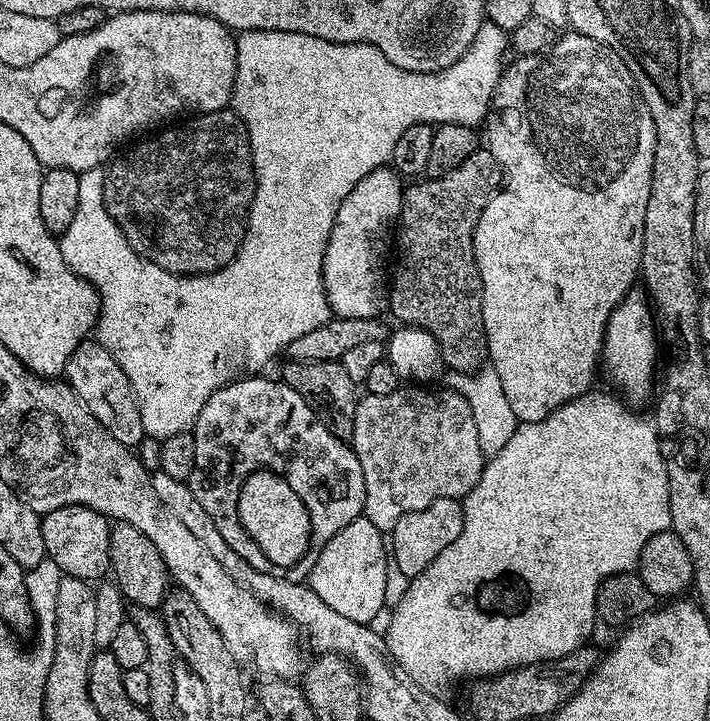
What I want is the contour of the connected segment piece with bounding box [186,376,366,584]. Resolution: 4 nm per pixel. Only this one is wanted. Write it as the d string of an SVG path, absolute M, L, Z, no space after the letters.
M252 376L249 380L237 378L217 388L210 398L206 398L206 406L196 419L197 424L192 427L194 438L194 470L190 474L187 486L198 498L198 502L205 508L206 514L210 514L214 521L214 530L226 538L226 546L238 554L254 570L259 572L272 572L273 565L266 554L259 548L240 524L238 514L238 498L244 479L256 469L268 469L282 476L286 482L292 480L290 488L298 494L298 498L305 503L309 511L309 520L312 523L311 547L302 554L302 558L292 568L287 569L286 577L290 582L303 584L308 575L314 570L314 562L318 562L318 554L342 526L350 526L359 516L364 515L364 503L366 502L366 482L362 478L362 462L358 462L356 451L351 443L345 442L339 436L335 436L320 419L315 408L298 394L283 379L267 380L264 376Z

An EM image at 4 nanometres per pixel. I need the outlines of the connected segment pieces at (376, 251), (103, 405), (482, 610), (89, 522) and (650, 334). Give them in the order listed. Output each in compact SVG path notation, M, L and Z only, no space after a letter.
M385 166L374 170L370 174L366 174L366 178L362 178L362 182L358 182L358 186L354 186L354 190L350 190L350 194L346 194L346 198L338 206L338 214L334 218L334 226L330 230L330 238L326 242L326 250L324 251L324 289L326 290L326 298L328 305L332 308L335 315L342 318L370 318L377 319L381 314L380 311L385 311L388 308L388 293L389 285L386 283L386 272L384 276L384 255L388 252L388 231L393 231L394 225L400 219L400 208L404 204L404 190L406 184L399 172L391 167Z
M95 339L83 340L74 350L74 354L70 354L63 375L67 384L78 394L78 398L82 398L90 414L94 414L94 418L98 418L98 422L102 422L102 426L106 426L106 430L110 430L110 434L118 438L118 442L135 449L136 443L145 439L138 402L126 374L122 374L122 366L114 362L110 350L106 350Z
M590 390L558 406L558 410L542 418L542 422L520 424L517 427L514 438L510 438L510 442L506 442L506 446L502 446L502 450L495 452L485 463L482 478L478 478L474 490L463 497L462 534L458 534L458 538L454 538L454 542L450 542L450 546L446 546L446 550L442 550L442 554L438 554L438 558L434 558L434 562L422 570L422 574L407 581L408 589L388 620L386 651L395 667L418 686L422 686L422 690L444 694L448 684L455 680L471 681L473 678L498 676L510 668L521 668L527 664L546 664L550 660L561 660L574 650L585 647L589 643L588 635L598 628L598 586L607 576L633 571L639 565L642 546L646 546L654 534L671 529L670 486L655 423L649 417L647 420L644 416L635 416L623 399L615 400L612 396L603 396L596 391Z
M67 504L43 513L40 529L47 559L58 562L63 575L89 582L103 581L109 575L112 566L110 562L112 524L107 516L98 510L90 510L90 506Z
M633 290L624 297L624 301L610 314L604 331L603 371L604 368L608 371L609 378L625 392L623 395L629 401L644 400L648 395L651 397L654 392L654 377L658 372L658 329L654 323L649 297L639 291Z

